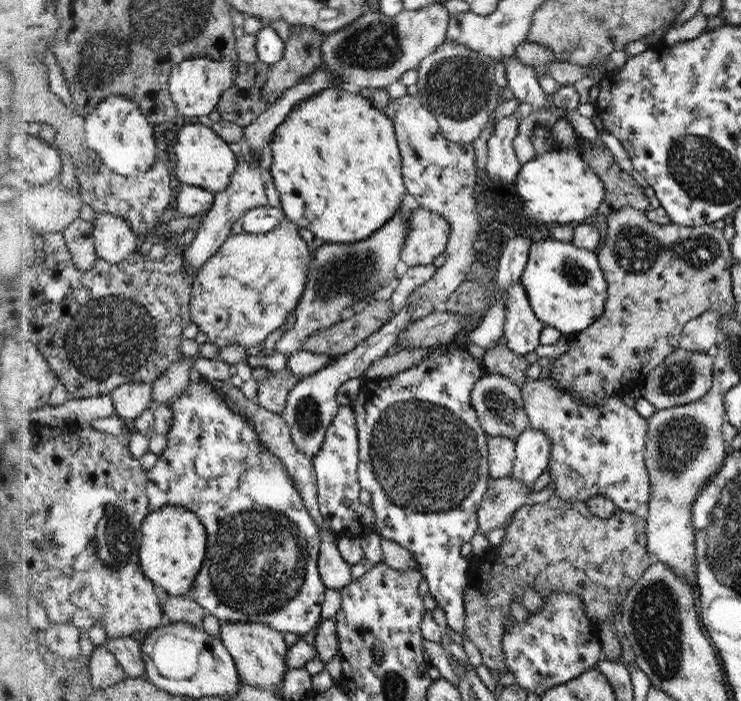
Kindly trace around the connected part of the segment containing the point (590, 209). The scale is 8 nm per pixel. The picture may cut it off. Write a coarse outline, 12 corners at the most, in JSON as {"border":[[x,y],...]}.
{"border":[[558,119],[557,149],[521,165],[514,184],[534,222],[577,225],[605,184]]}

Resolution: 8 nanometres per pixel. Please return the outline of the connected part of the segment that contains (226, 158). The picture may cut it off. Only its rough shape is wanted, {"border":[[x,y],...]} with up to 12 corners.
{"border":[[190,124],[175,146],[182,183],[215,194],[241,163],[230,143]]}

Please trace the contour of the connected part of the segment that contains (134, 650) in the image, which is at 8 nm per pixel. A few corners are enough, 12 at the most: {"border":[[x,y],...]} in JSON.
{"border":[[131,637],[108,638],[129,677],[145,678],[143,644]]}

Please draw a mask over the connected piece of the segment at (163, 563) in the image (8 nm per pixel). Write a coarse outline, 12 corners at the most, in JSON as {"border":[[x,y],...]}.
{"border":[[168,505],[144,521],[145,574],[191,595],[208,558],[205,522]]}

